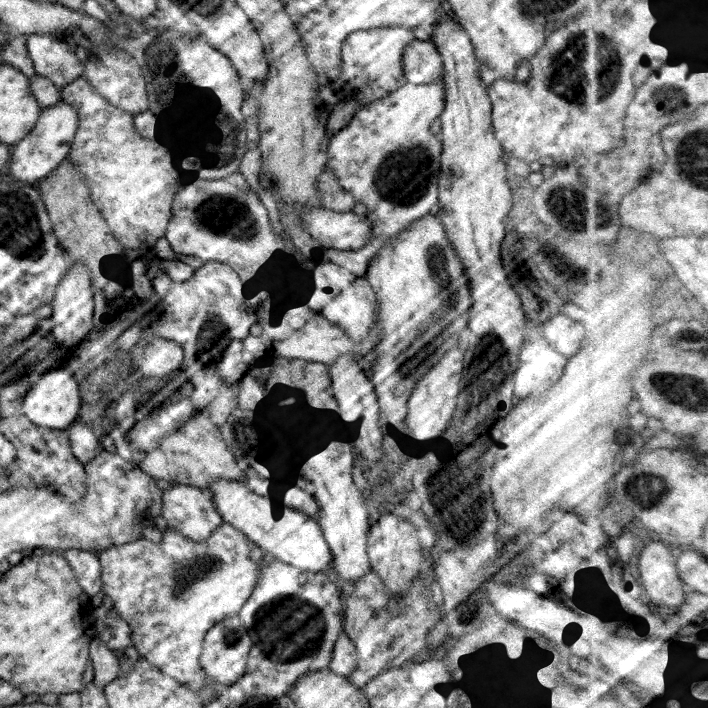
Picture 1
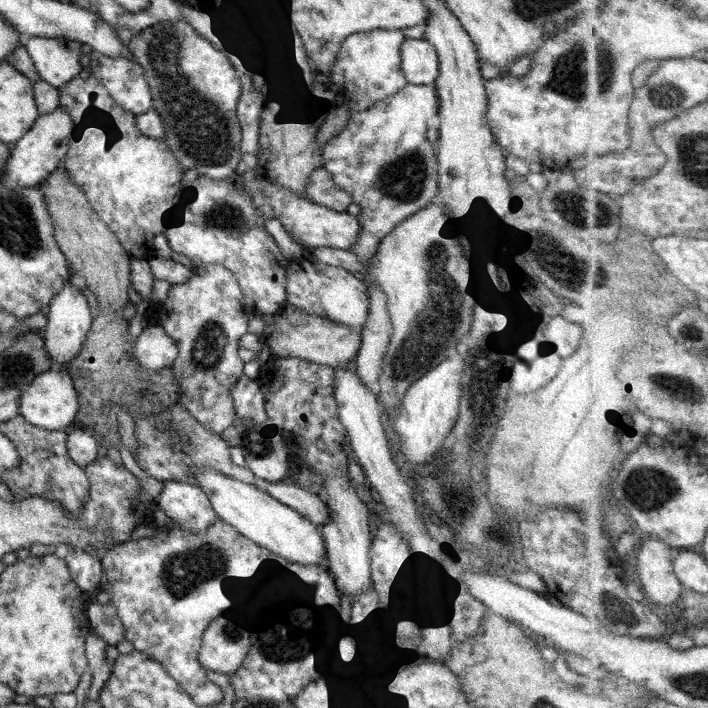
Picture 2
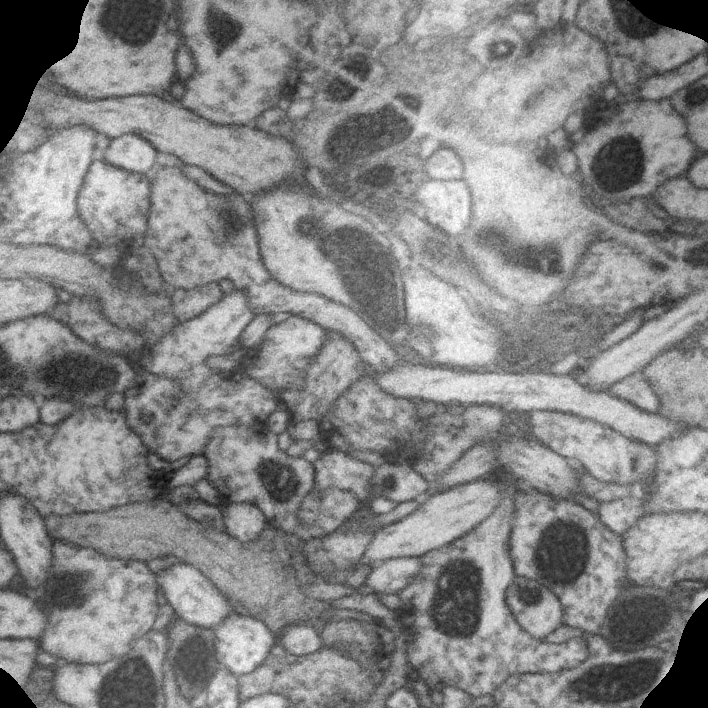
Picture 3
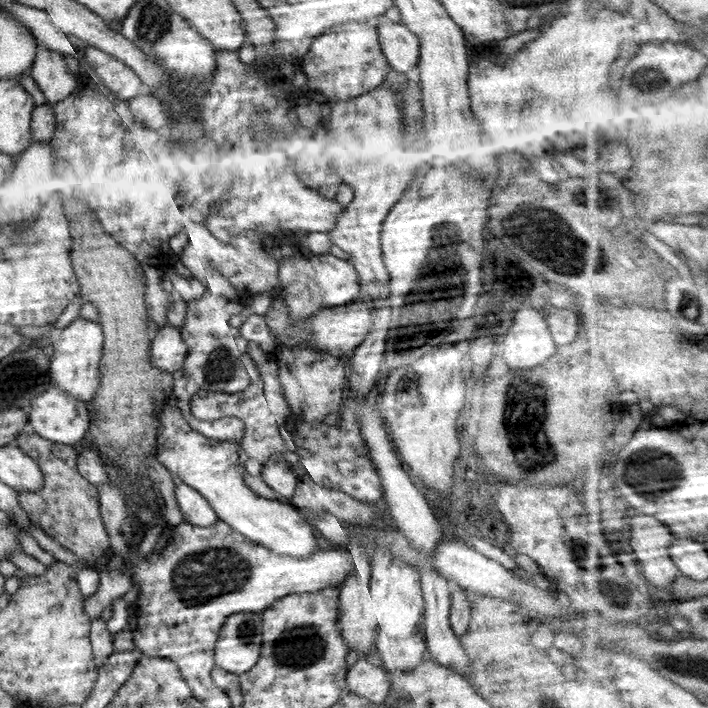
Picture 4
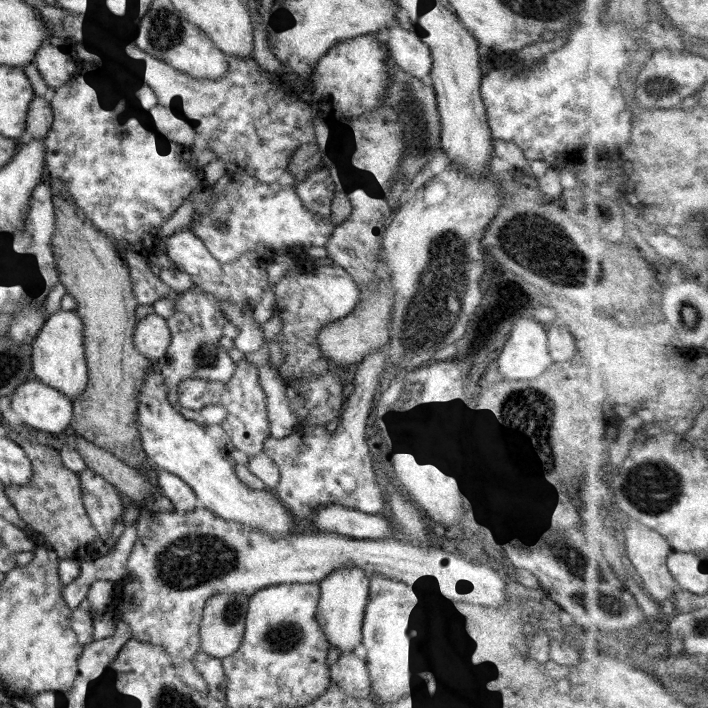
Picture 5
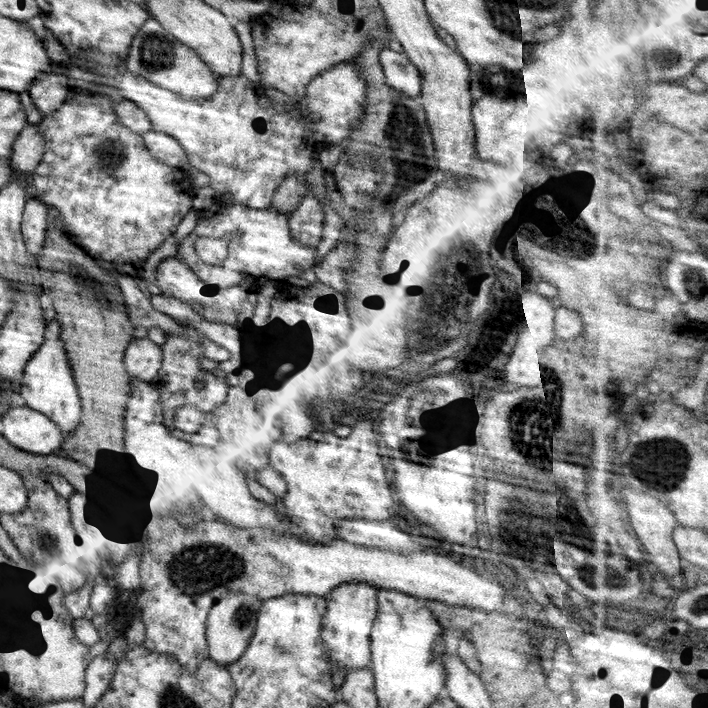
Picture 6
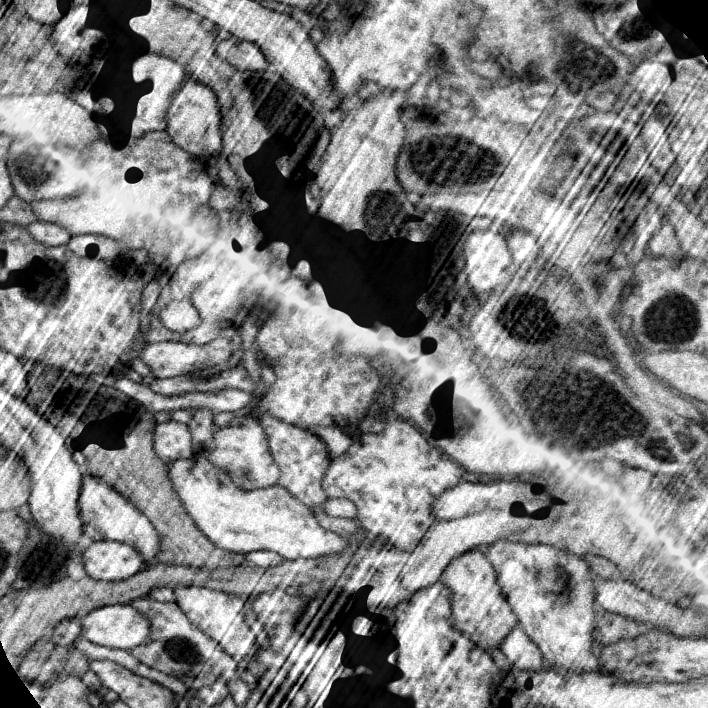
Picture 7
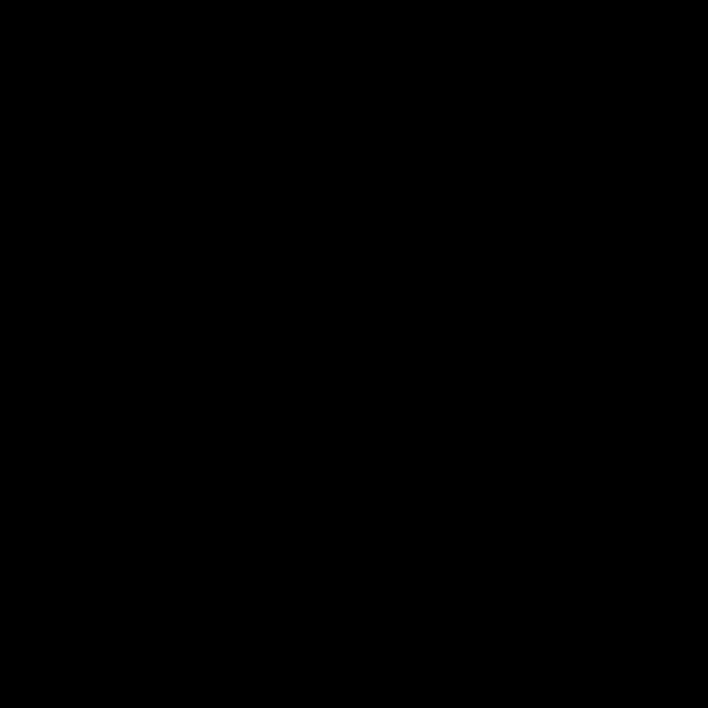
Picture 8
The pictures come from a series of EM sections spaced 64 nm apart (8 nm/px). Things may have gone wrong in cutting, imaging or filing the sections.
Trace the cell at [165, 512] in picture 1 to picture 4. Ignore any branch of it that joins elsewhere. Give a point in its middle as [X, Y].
[196, 510]

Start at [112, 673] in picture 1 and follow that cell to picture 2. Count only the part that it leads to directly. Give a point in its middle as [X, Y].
[95, 648]

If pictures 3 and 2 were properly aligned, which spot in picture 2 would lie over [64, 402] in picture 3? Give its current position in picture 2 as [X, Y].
[167, 127]

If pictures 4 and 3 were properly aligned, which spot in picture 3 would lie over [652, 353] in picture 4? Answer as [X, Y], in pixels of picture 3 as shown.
[515, 103]

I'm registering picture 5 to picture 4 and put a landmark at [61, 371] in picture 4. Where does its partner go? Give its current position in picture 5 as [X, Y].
[47, 359]

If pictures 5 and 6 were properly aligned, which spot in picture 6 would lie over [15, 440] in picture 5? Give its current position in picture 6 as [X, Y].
[7, 464]

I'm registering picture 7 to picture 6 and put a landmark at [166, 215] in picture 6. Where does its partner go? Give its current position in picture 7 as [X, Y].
[124, 306]

